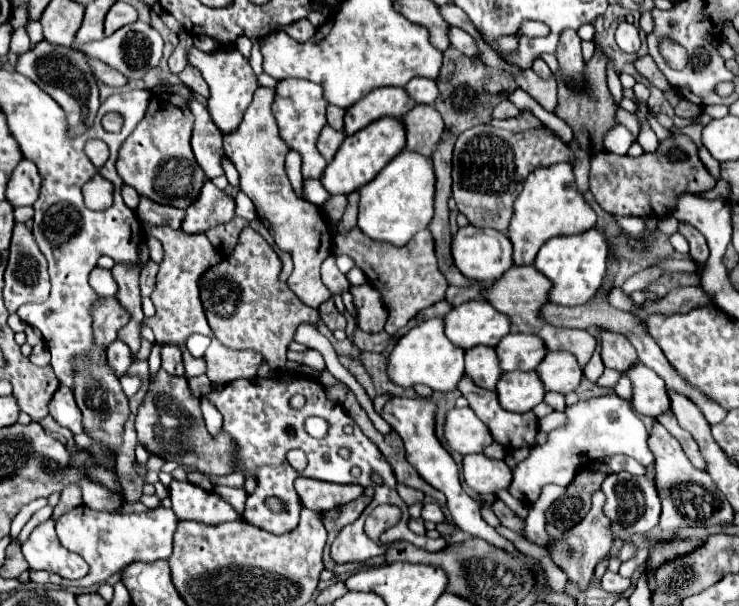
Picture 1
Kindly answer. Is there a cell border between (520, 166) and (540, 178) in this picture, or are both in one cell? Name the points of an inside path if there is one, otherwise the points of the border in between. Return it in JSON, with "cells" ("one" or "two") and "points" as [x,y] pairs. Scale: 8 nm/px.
{"cells":"two","points":[[507,233],[510,220],[512,219],[513,203],[520,195],[526,178],[536,168],[552,166],[552,164],[562,162],[572,165]]}

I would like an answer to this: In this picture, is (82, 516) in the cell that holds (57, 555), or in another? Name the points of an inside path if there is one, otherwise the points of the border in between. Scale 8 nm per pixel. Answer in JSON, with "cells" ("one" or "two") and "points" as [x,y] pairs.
{"cells":"two","points":[[86,562],[79,554],[70,552],[69,550],[66,550],[64,546],[61,545],[57,533],[55,531],[55,521]]}

